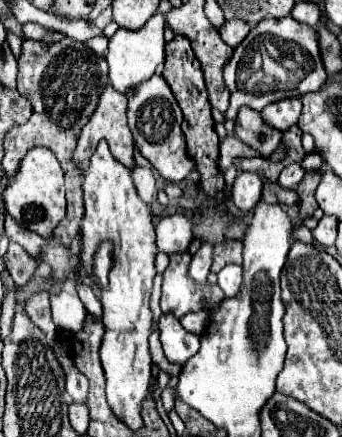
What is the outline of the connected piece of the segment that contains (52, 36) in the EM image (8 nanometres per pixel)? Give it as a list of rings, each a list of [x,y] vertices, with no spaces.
[[[27,23],[22,26],[25,39],[33,39],[37,41],[43,41],[46,43],[55,43],[66,37],[65,34],[47,30],[46,28],[33,23]]]

